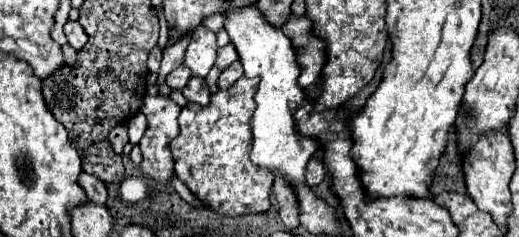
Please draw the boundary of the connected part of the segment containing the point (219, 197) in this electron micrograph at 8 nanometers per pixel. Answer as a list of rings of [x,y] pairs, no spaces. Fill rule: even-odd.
[[[239,77],[233,87],[229,89],[219,89],[215,95],[211,95],[211,103],[207,107],[201,107],[197,103],[187,103],[181,109],[179,115],[179,125],[181,133],[171,141],[171,153],[175,159],[175,173],[177,177],[213,211],[237,217],[245,213],[265,213],[271,205],[269,195],[271,195],[271,185],[275,175],[269,169],[257,167],[251,159],[251,145],[253,145],[253,135],[251,135],[251,117],[257,107],[255,103],[255,93],[257,93],[259,79],[249,79],[249,77]]]

